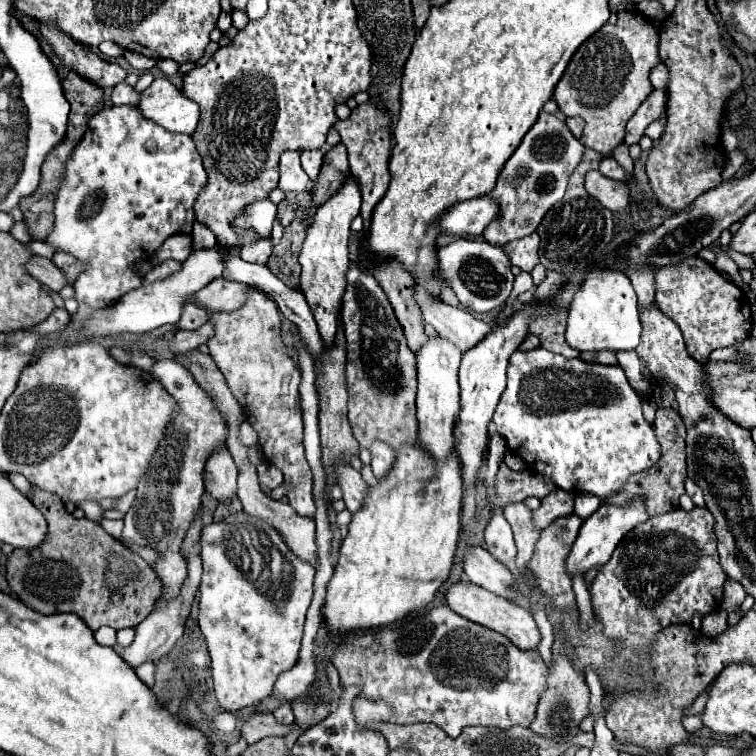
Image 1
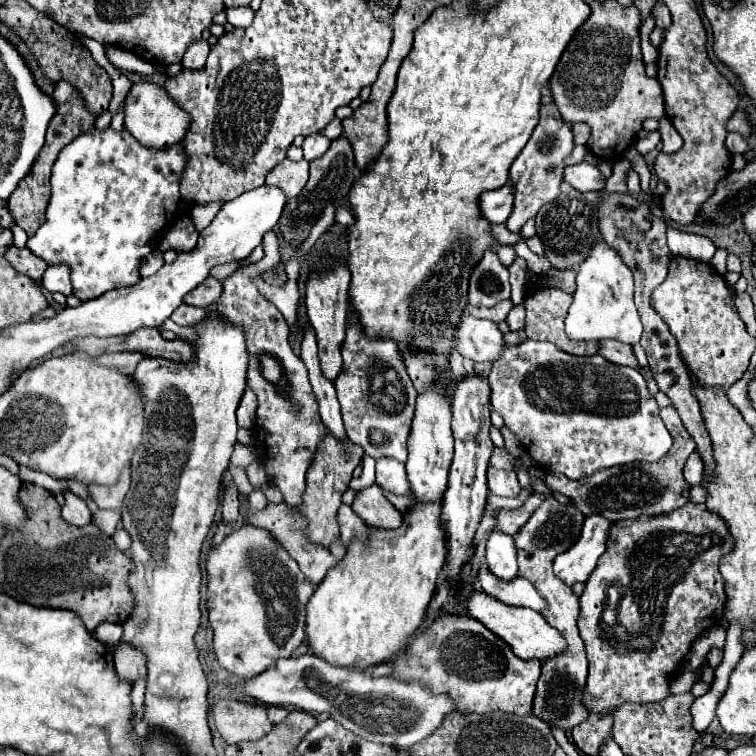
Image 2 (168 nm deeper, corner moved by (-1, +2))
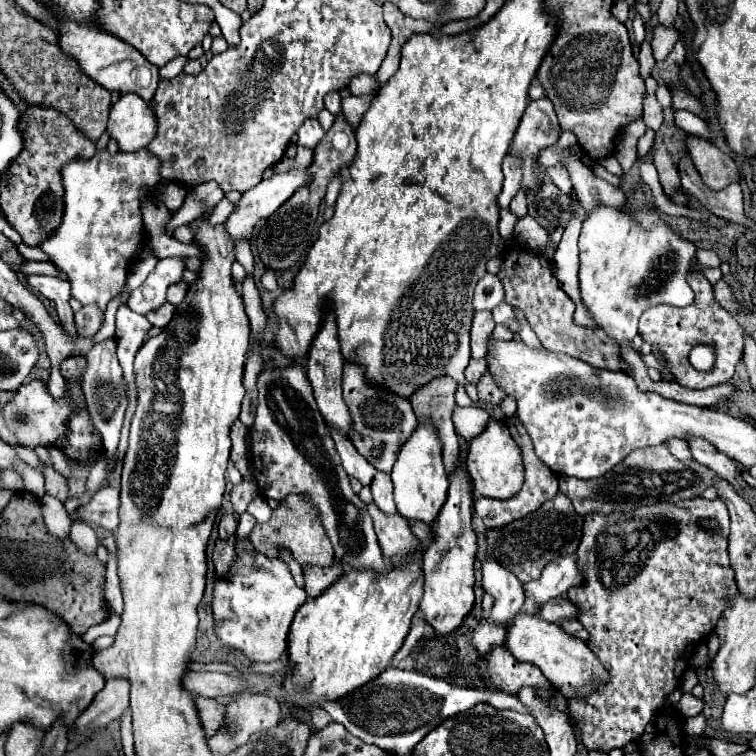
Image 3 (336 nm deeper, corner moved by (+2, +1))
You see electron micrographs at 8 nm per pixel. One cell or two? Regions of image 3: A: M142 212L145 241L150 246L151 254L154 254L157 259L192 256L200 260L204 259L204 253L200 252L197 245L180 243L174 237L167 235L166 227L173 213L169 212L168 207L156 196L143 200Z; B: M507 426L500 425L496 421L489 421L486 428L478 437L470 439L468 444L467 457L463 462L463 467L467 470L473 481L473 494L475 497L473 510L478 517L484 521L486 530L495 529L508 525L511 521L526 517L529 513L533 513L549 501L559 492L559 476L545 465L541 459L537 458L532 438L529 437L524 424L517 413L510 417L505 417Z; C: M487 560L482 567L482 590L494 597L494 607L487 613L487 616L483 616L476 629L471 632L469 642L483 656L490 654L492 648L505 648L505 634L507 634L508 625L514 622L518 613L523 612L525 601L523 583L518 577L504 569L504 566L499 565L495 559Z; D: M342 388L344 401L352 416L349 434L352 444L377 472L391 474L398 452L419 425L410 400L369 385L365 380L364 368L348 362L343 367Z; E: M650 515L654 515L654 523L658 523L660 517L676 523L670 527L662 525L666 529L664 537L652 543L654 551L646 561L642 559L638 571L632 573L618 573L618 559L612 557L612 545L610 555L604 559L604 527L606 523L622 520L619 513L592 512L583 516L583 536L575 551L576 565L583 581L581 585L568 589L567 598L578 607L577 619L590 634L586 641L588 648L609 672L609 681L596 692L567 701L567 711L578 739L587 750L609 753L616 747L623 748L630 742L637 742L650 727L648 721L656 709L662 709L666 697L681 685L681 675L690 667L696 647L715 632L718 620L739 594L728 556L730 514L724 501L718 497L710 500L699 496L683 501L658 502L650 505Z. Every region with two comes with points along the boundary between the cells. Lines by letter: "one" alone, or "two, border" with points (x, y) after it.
A: one
B: two, border (507, 425), (509, 434), (520, 449), (524, 466), (522, 485), (509, 498), (475, 497)
C: one
D: one
E: one

